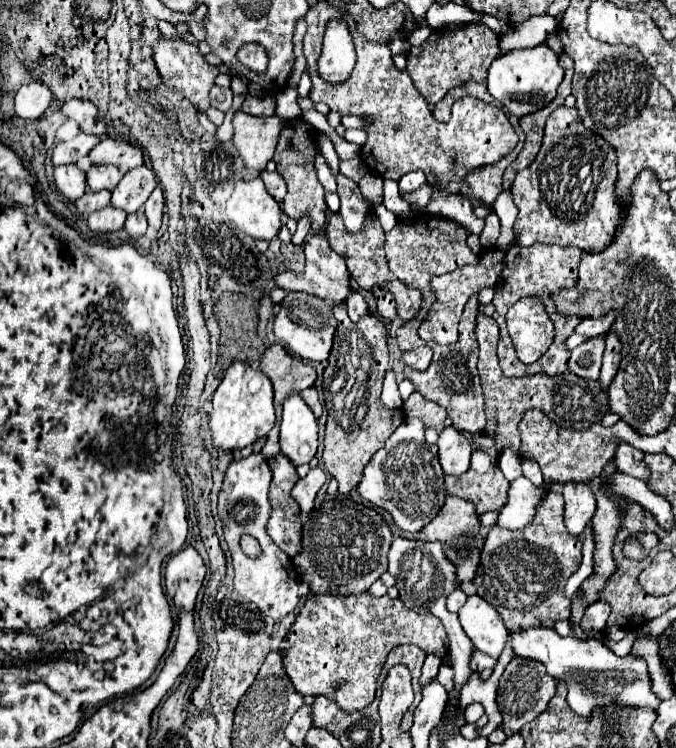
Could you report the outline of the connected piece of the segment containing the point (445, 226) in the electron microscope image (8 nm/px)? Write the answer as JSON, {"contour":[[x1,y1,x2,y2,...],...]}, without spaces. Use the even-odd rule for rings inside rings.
{"contour":[[414,214,412,222,414,224,408,226,400,220,398,226,392,232,386,234,386,260,388,260,390,270,396,274,398,280,402,280,404,284,408,284,412,288,418,288,422,292,420,316,416,316,416,320,406,322,396,332,398,348,402,352,408,352,408,350,414,350,414,348,426,344,418,336,418,328,420,328,420,322,426,318,428,310,432,308,436,300,435,292,430,284,431,278,446,274,446,272,452,272,452,270,460,268,464,264,474,264,476,262,476,254,466,244,468,234,456,222,446,220,446,218,438,218,438,216,432,216,432,214]]}

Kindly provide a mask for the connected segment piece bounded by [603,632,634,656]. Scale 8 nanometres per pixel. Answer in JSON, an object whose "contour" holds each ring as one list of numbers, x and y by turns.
{"contour":[[628,632,626,636,624,636,624,640,620,640,620,642,615,642,611,640,607,635,604,635,604,644,616,654,616,656,626,656,628,652,630,652,630,648,632,648,632,642,634,642,634,634,632,632]]}

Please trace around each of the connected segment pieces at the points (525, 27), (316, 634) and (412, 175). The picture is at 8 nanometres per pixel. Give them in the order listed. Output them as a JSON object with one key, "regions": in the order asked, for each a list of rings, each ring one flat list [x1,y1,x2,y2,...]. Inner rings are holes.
{"regions":[[[530,16,518,26,508,28,508,32,500,40,502,52,510,52,516,48,530,48,538,42,544,42,548,34,552,34,558,28,556,18,552,16]],[[370,592,356,596,308,596,290,628,292,648,284,654,284,668,302,696,332,696,344,712,356,712,374,700,376,680,388,652,396,646,413,644,426,654,444,658,448,636,432,614,418,614,390,596,376,598]],[[408,172,408,174,404,174,402,180,398,182,400,194,412,194,412,192,416,192,424,182,426,182,426,176,424,176,422,172]]]}

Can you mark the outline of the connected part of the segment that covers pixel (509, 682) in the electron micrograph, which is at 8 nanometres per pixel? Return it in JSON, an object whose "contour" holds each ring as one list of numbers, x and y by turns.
{"contour":[[512,658,498,686,498,708,504,716,502,724,512,732,518,732,524,724,532,722,540,712,544,712,554,692,556,692,556,678,548,676,544,664,528,658]]}

